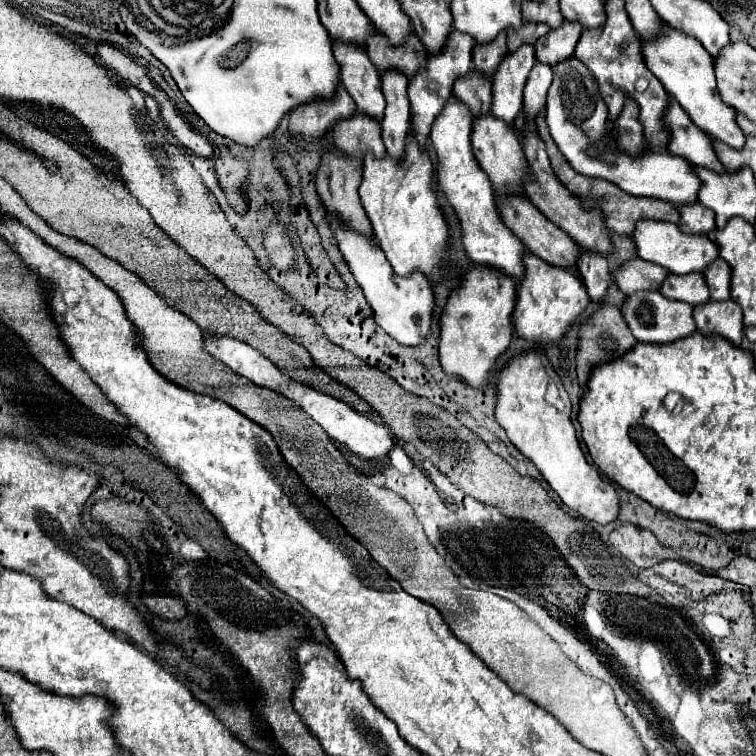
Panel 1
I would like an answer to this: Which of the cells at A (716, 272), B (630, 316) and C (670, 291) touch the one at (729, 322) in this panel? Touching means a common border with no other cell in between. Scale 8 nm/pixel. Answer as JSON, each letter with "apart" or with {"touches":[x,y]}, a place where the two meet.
{"A":{"touches":[720,300]},"B":{"touches":[693,318]},"C":{"touches":[701,303]}}

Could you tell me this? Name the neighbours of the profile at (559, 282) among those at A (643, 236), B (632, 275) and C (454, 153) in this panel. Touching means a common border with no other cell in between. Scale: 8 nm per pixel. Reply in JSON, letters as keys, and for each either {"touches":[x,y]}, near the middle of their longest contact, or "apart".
{"A":"apart","B":"apart","C":{"touches":[525,267]}}

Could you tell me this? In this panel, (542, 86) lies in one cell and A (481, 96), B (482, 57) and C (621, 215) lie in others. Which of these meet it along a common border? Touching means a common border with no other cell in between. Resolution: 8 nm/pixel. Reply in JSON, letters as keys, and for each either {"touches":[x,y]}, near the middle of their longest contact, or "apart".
{"A":"apart","B":"apart","C":{"touches":[537,115]}}

